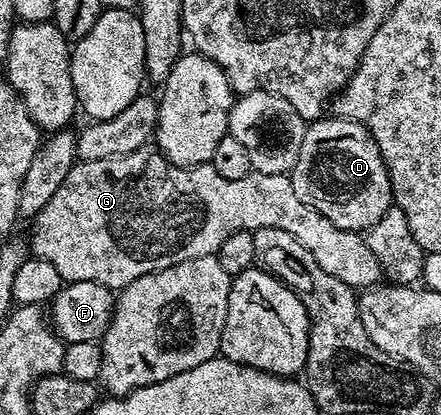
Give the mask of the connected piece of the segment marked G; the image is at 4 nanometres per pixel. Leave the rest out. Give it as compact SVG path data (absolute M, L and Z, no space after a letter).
M146 145L127 153L123 157L111 157L103 161L76 162L63 185L43 205L43 209L32 220L33 232L27 247L36 258L51 261L59 269L62 280L95 281L110 289L131 285L135 277L179 265L179 261L191 261L195 257L217 255L223 241L234 231L255 232L264 227L287 229L323 265L331 277L339 277L348 287L372 289L382 282L383 272L375 253L367 245L365 235L339 229L323 213L311 205L299 201L293 181L289 175L258 175L239 177L239 181L227 181L215 173L212 162L194 167L176 167L166 155Z

